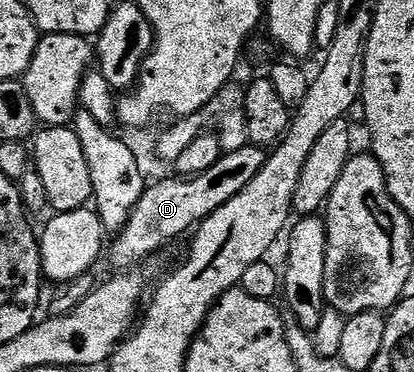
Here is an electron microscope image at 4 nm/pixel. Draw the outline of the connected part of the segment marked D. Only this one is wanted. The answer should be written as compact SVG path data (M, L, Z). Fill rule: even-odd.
M249 143L238 151L224 153L218 159L218 163L214 163L214 167L197 173L194 177L181 179L179 176L172 175L163 181L149 184L144 190L142 199L138 199L138 207L134 207L126 227L115 234L113 241L116 242L113 245L111 242L110 253L112 249L112 261L117 265L115 268L120 271L131 270L135 266L132 265L135 261L140 261L143 257L158 252L167 241L182 236L184 232L187 234L193 227L205 221L211 213L218 211L218 207L222 207L230 199L234 199L234 195L238 195L238 191L242 191L242 187L246 187L246 183L250 183L250 179L254 179L254 175L258 175L258 171L262 171L265 160L265 150L259 145Z

